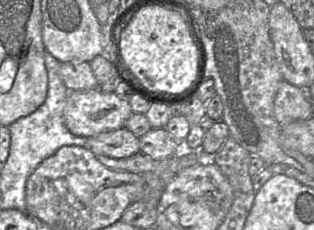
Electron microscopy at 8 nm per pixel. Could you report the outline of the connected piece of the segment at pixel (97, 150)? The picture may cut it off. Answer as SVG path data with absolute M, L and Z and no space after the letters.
M125 127L88 137L86 146L95 156L127 158L140 152L140 141Z

